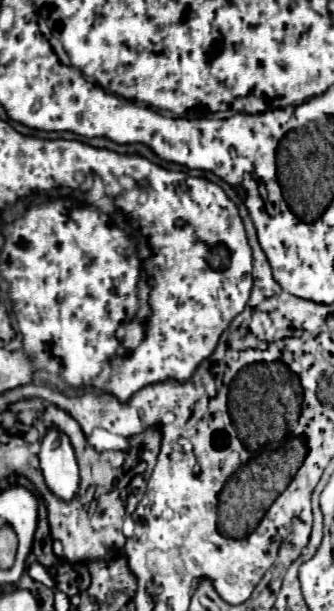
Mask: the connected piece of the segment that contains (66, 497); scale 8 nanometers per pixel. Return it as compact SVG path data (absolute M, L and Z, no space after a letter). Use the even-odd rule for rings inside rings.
M48 430L40 448L40 468L50 492L62 502L70 502L78 494L78 464L66 434Z

